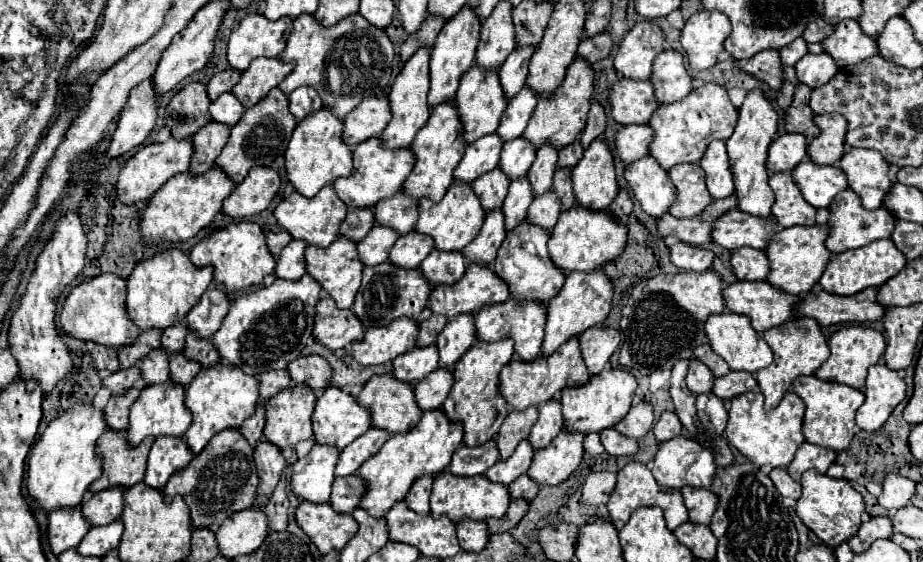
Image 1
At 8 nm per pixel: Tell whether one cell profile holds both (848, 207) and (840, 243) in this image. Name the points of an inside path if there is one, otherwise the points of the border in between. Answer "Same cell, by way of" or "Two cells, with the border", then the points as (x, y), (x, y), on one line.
Same cell, by way of (846, 217)

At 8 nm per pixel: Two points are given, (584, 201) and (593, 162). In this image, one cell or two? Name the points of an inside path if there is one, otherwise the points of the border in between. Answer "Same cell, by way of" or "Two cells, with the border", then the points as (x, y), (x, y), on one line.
Same cell, by way of (580, 181)

